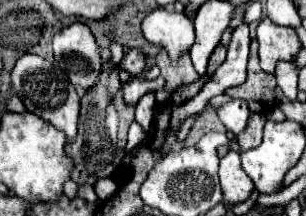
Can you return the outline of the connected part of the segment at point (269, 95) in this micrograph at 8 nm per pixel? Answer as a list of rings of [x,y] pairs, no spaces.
[[[253,40],[251,54],[249,54],[249,66],[247,66],[247,80],[241,86],[229,88],[225,94],[229,94],[231,98],[241,98],[245,102],[257,102],[257,108],[261,108],[265,112],[277,104],[275,88],[277,88],[275,76],[271,76],[259,68],[257,40]]]

